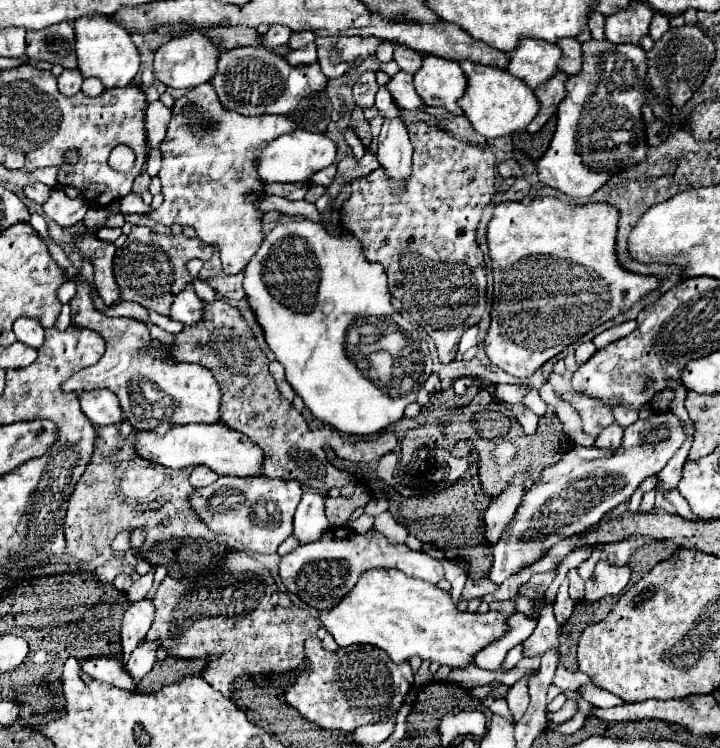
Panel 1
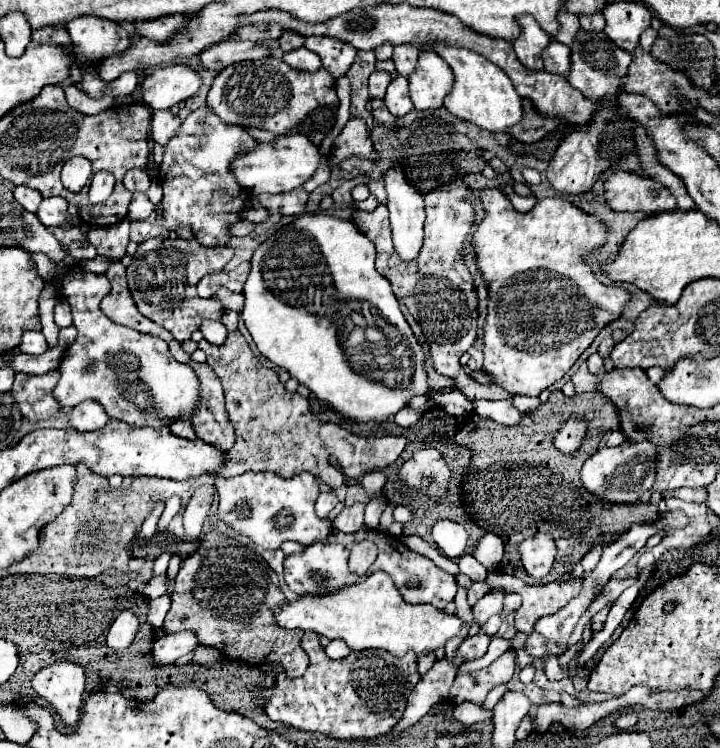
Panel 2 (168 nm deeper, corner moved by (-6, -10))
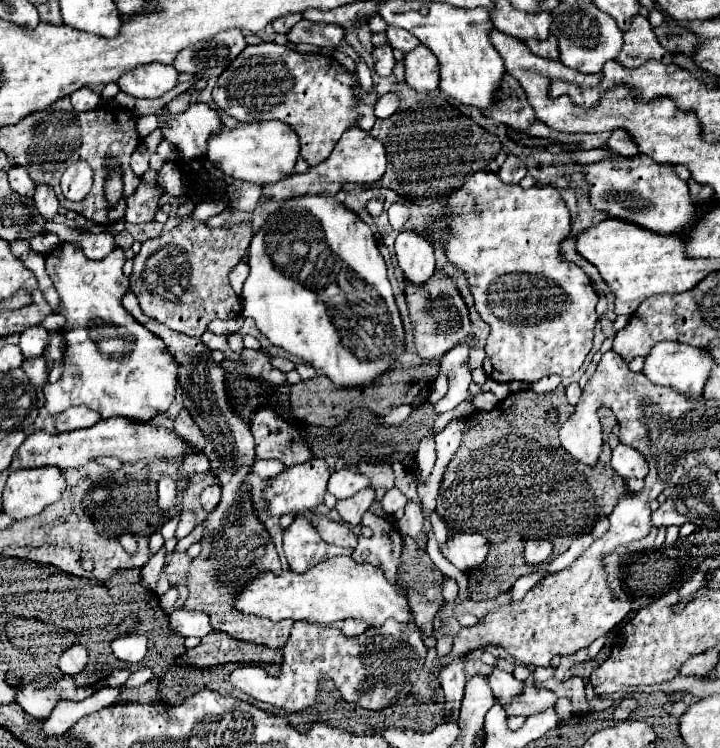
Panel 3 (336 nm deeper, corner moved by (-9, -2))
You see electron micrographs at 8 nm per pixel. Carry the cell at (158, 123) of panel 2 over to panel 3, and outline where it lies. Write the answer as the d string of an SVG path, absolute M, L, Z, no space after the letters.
M182 92L182 94L178 94L178 96L166 106L166 110L168 110L168 114L178 114L178 112L186 110L188 104L190 104L190 92Z

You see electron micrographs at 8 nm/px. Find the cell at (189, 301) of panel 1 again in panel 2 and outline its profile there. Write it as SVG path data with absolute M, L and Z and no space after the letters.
M205 320L201 322L199 326L203 338L207 342L213 342L213 344L223 344L225 336L227 336L227 328L221 324L221 322L215 322L215 320Z

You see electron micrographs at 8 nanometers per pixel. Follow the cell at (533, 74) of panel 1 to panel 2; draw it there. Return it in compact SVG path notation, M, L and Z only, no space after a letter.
M523 18L523 34L519 42L513 44L517 60L531 72L543 70L543 50L549 46L551 38L547 38L547 32L535 22L535 18Z

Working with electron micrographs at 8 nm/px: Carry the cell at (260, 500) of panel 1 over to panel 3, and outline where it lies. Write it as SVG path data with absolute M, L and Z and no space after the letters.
M310 458L304 464L290 466L284 474L280 474L272 480L272 486L266 488L266 502L268 502L270 514L284 516L284 514L292 512L294 516L298 516L298 514L306 514L308 510L314 512L316 506L322 504L322 500L324 500L328 478L330 478L330 468L328 468L326 460L322 460L322 458Z

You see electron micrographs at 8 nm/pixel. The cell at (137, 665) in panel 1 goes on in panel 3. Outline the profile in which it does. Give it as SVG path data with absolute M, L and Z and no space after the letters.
M176 610L174 614L170 614L170 628L182 638L186 636L202 638L208 632L212 632L208 614L200 610Z

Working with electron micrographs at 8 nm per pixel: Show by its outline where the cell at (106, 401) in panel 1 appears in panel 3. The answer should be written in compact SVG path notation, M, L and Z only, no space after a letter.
M72 406L58 414L56 418L56 432L72 432L80 428L90 428L100 422L94 410L86 410L86 406Z

